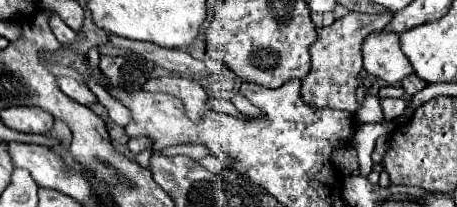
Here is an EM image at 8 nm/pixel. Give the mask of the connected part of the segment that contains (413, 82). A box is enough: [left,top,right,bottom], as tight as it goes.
[401,74,427,96]

